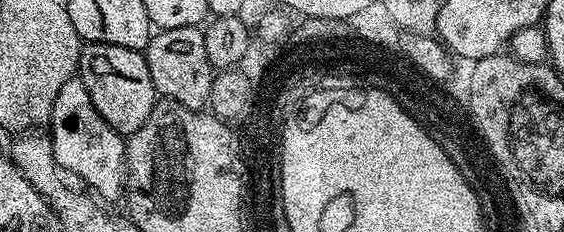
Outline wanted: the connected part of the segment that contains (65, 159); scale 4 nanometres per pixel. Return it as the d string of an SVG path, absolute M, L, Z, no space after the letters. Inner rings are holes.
M78 76L66 80L55 97L50 137L57 167L69 175L77 174L89 186L85 186L89 191L104 199L112 198L119 190L121 193L125 189L125 135L112 130L110 124L98 116L98 108L94 108L94 100L90 100L90 92L86 92L86 84L82 84Z

